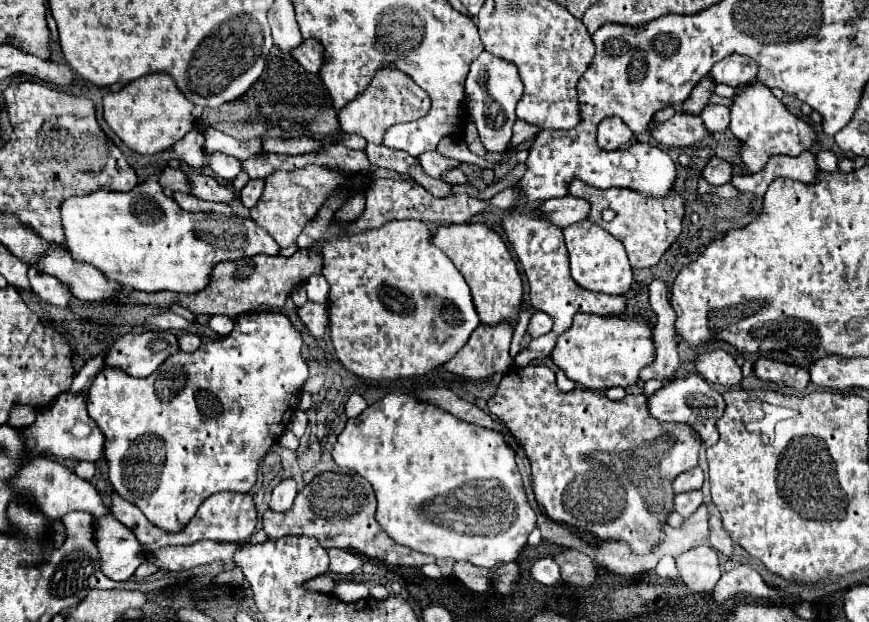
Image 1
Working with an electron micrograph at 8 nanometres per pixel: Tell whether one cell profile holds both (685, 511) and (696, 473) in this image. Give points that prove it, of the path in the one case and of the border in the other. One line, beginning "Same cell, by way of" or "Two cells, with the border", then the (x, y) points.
Two cells, with the border (674, 495), (680, 493), (694, 492), (695, 490), (704, 490)

